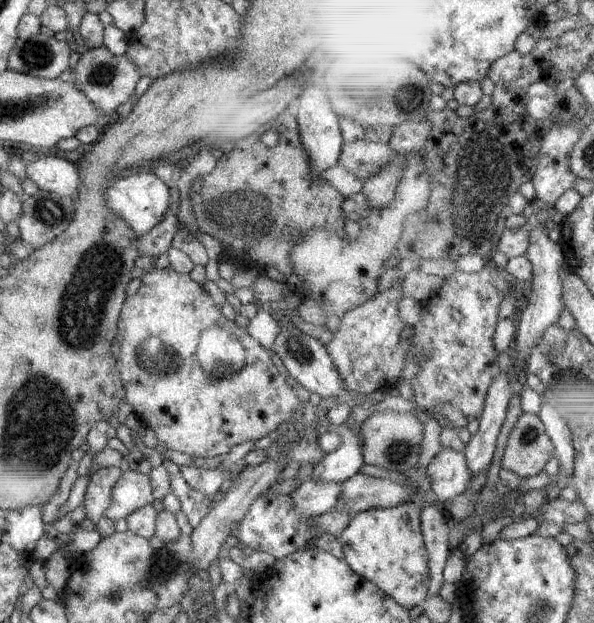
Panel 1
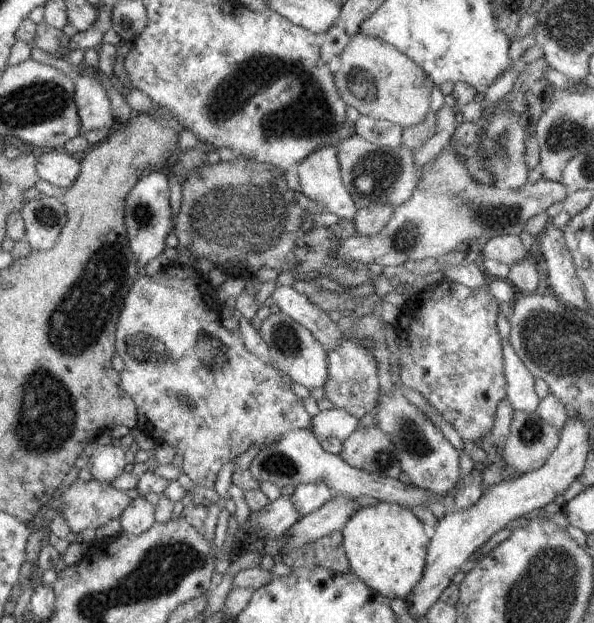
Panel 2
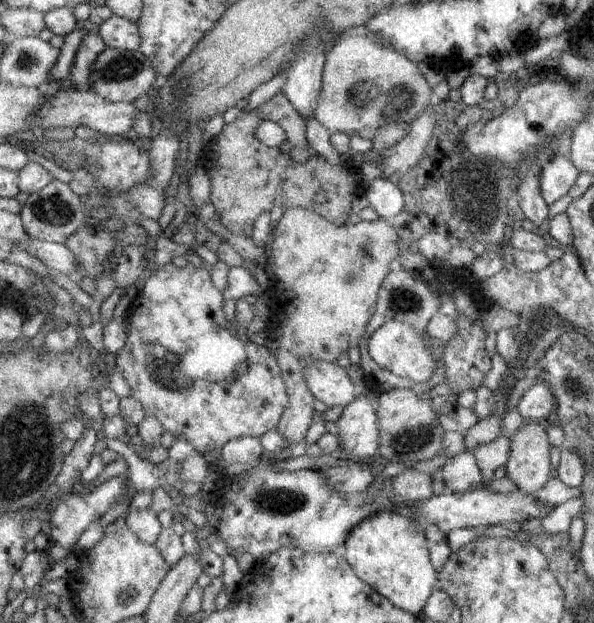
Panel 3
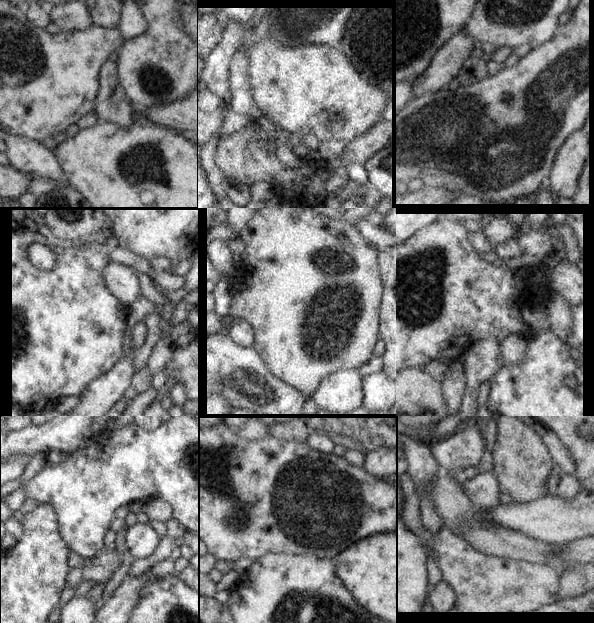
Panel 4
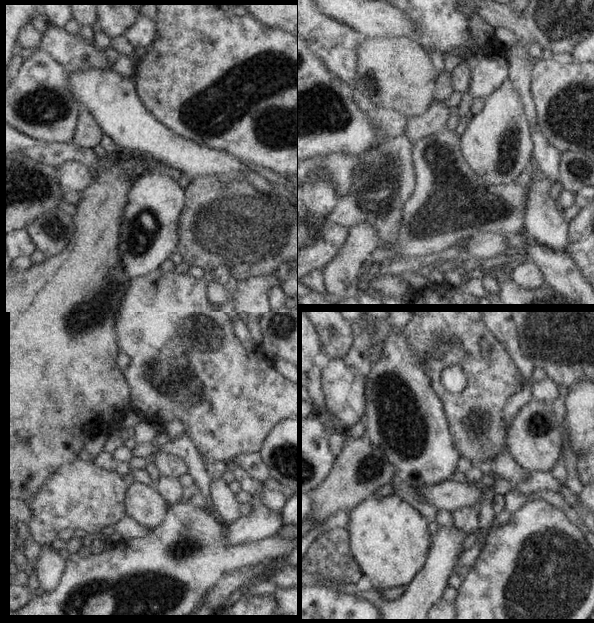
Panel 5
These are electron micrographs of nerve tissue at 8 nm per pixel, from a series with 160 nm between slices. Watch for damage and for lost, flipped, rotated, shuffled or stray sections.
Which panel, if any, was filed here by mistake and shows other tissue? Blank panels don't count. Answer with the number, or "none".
none

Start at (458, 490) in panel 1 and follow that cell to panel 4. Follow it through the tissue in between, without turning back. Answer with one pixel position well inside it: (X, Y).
(467, 449)

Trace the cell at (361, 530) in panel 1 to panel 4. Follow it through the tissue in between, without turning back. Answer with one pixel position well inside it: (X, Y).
(387, 575)

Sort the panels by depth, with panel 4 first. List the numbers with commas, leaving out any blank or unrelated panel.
4, 3, 1, 2, 5

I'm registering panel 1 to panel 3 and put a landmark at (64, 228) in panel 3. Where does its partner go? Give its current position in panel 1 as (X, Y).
(64, 228)

